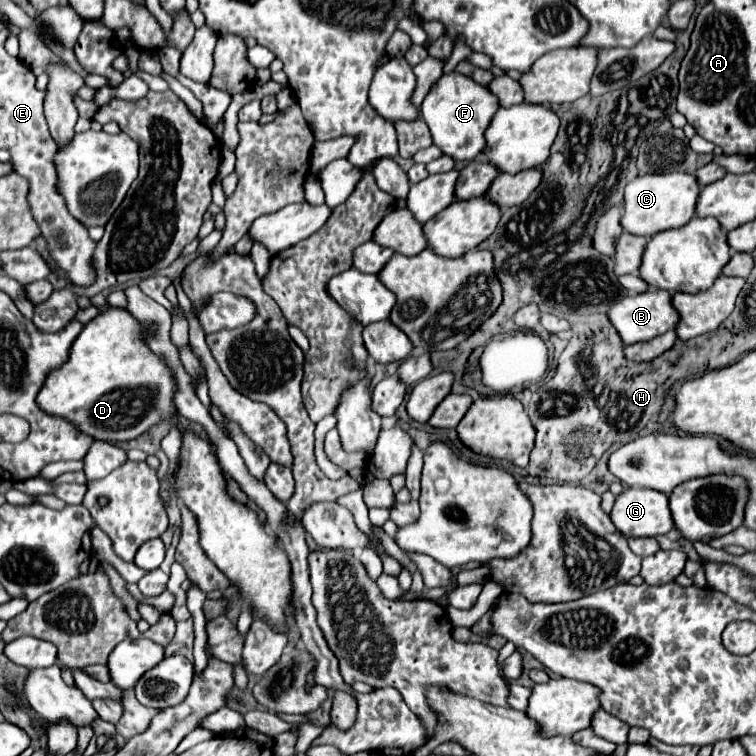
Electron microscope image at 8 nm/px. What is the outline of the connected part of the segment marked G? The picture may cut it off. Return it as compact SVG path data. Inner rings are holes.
M627 488L615 498L611 522L627 538L667 534L673 528L669 498L653 490Z

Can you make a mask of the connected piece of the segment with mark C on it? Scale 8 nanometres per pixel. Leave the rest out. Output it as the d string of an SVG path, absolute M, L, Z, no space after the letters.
M667 172L667 174L649 174L635 178L625 188L625 212L621 218L621 226L625 232L633 236L647 236L647 238L663 230L681 228L695 216L697 196L699 196L699 186L693 174Z

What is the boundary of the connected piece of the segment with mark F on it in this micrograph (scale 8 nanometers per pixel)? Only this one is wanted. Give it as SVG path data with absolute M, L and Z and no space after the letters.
M457 70L443 74L429 90L421 104L421 118L427 122L433 142L455 160L473 160L485 148L485 130L489 128L495 112L499 110L499 98L491 94L487 86L477 84L471 76Z

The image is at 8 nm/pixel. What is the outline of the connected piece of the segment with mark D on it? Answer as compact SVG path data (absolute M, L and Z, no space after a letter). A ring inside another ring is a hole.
M109 308L93 318L77 336L71 348L71 360L61 368L51 372L43 390L37 396L37 404L51 414L67 416L71 422L79 424L81 432L87 432L95 440L131 440L147 432L161 420L171 420L177 416L175 408L175 374L163 356L157 356L147 344L147 328L131 314L127 308Z

